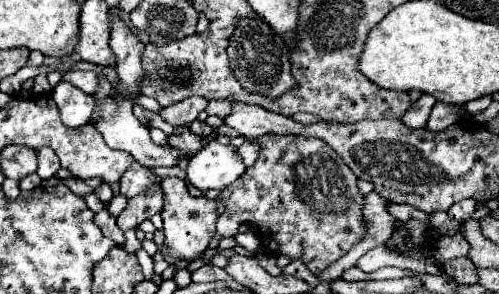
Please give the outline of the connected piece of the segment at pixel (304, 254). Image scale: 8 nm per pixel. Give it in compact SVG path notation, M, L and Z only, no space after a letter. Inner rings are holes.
M264 135L258 137L262 151L258 161L248 167L248 171L234 181L230 187L220 191L224 213L218 219L216 237L209 243L209 248L216 249L222 237L236 237L242 223L252 223L262 233L262 243L266 251L276 251L272 255L288 255L292 259L304 259L314 275L320 275L330 263L338 261L350 251L352 245L364 239L366 229L362 225L362 207L364 195L358 191L358 177L342 163L342 157L328 147L322 139L300 137L300 135Z

